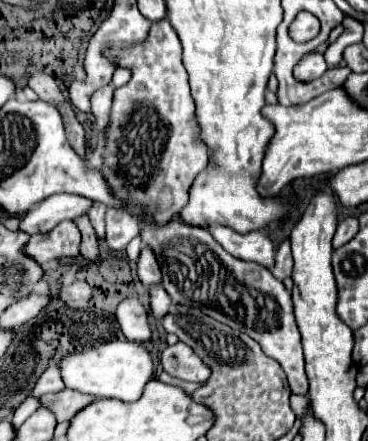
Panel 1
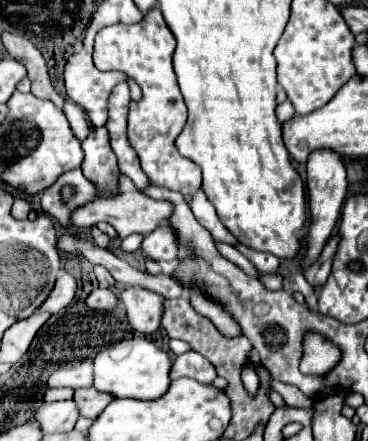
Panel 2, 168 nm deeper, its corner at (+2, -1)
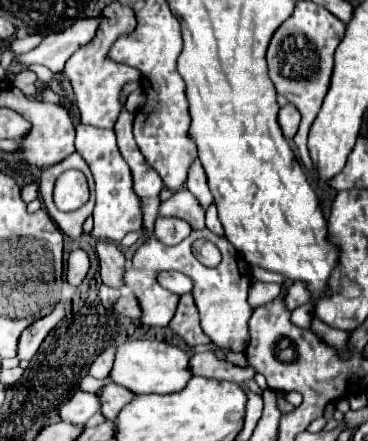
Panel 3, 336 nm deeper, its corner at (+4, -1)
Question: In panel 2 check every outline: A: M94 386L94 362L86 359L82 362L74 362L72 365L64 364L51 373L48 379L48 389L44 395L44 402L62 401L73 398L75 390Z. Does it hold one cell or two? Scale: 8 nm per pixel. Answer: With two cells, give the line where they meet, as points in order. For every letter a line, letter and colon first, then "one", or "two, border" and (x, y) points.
A: two, border (48, 388), (70, 386), (74, 390)

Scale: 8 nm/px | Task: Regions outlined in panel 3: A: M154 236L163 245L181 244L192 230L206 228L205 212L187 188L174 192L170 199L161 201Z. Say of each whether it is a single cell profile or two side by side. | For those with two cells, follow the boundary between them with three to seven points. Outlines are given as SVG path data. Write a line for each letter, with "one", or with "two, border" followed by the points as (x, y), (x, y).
A: two, border (159, 218), (164, 216), (181, 218), (192, 229)

